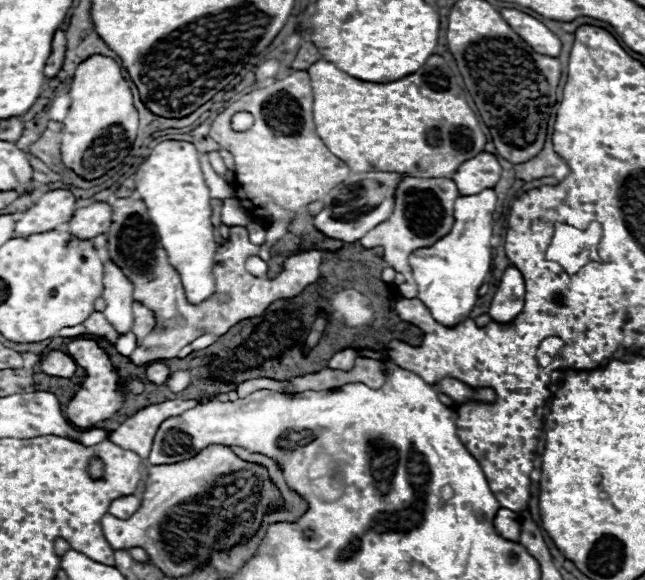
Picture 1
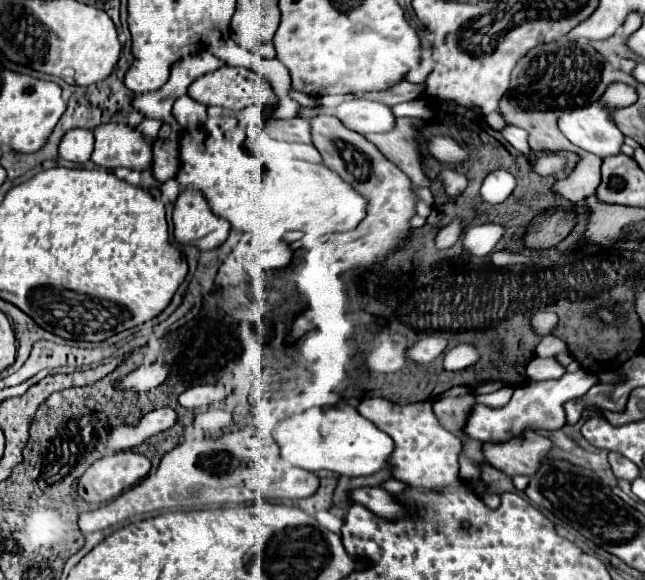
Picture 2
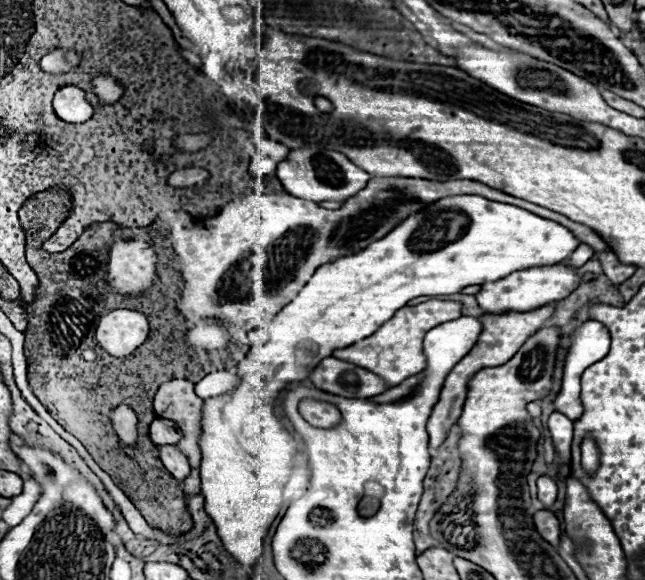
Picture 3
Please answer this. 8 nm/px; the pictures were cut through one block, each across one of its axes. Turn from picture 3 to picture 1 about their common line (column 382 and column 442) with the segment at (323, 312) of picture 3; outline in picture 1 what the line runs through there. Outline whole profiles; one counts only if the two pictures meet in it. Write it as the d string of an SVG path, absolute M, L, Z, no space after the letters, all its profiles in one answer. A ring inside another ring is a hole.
M492 188L474 196L458 196L454 204L454 226L446 238L434 246L418 248L410 254L410 266L418 284L418 298L430 308L430 314L444 326L454 326L468 318L478 300L478 288L484 284L492 264L492 224L496 192Z

